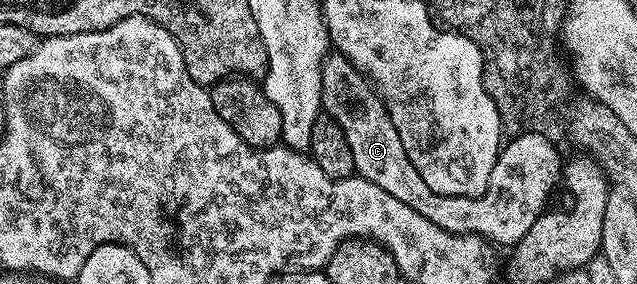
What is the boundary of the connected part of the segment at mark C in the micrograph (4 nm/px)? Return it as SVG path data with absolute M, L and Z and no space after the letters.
M336 51L330 52L325 58L325 62L321 65L321 108L328 116L332 117L335 123L339 123L339 127L343 131L343 135L347 139L347 145L351 147L351 159L353 160L353 168L356 176L367 179L371 183L375 183L375 187L383 187L383 191L387 191L387 195L395 195L395 199L399 199L399 203L407 203L407 207L411 207L415 211L419 211L419 215L423 215L427 219L431 219L431 223L435 223L439 227L443 227L443 231L451 231L452 233L476 233L478 237L484 237L486 241L494 243L496 246L509 245L508 247L516 247L523 239L523 235L527 235L527 231L531 231L531 223L535 223L535 219L539 219L539 215L544 213L550 204L549 196L553 193L553 188L559 185L563 177L563 157L557 154L557 149L541 134L541 131L517 135L512 139L504 142L503 148L497 154L497 162L491 171L491 179L487 183L487 191L481 193L477 197L460 197L459 195L439 195L439 191L431 191L431 187L427 187L427 183L423 183L423 175L419 175L419 171L415 171L415 167L411 163L411 159L407 159L407 151L403 151L403 139L399 139L399 131L395 131L395 123L391 123L391 115L385 106L385 100L381 98L377 92L374 82L370 81L366 74L357 69L352 62L348 61L343 54Z

